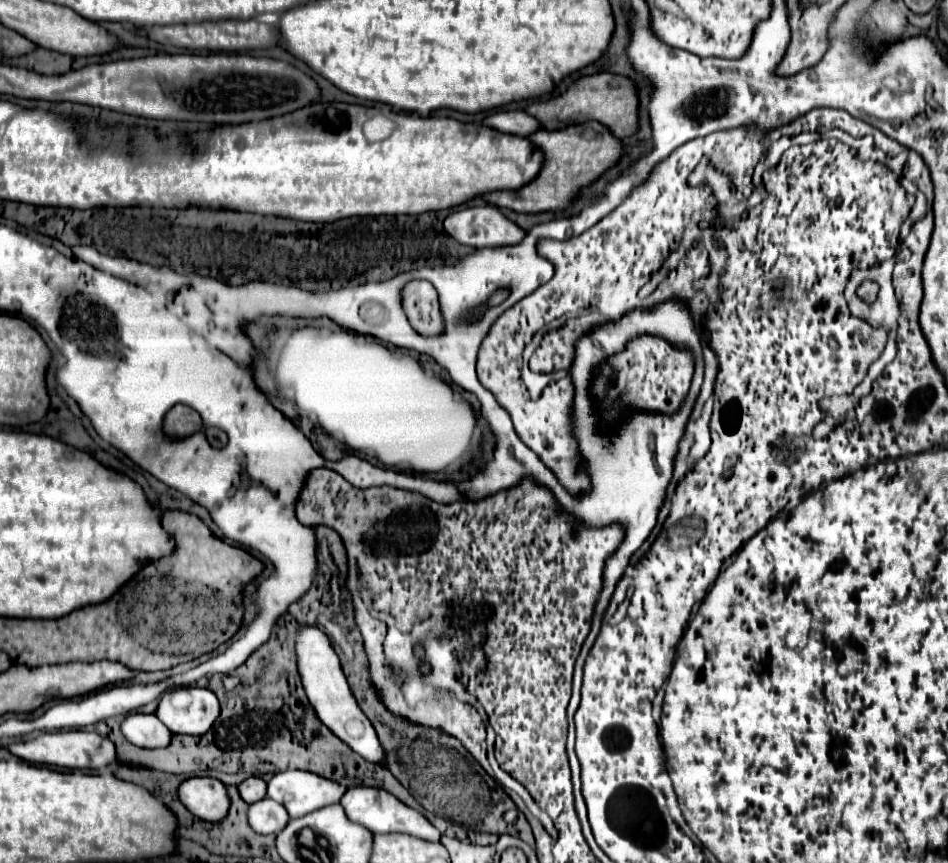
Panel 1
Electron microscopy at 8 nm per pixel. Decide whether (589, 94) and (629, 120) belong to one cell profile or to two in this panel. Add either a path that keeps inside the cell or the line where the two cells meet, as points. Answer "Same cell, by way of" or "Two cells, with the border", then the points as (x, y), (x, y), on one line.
Same cell, by way of (609, 104)

